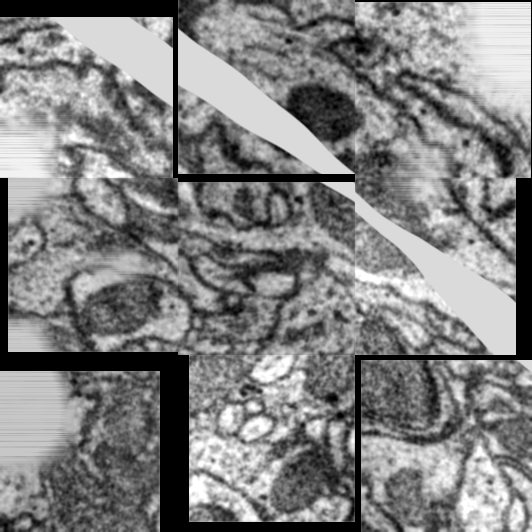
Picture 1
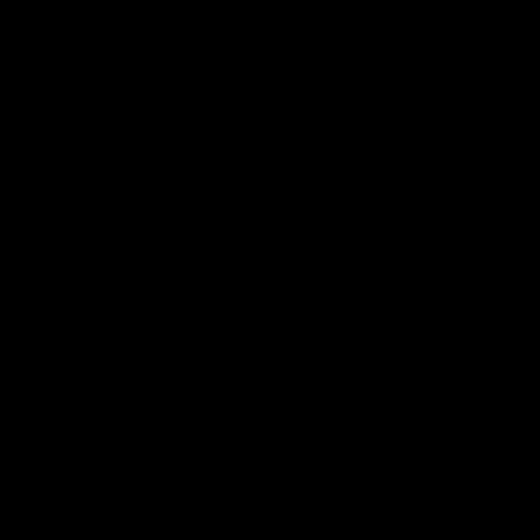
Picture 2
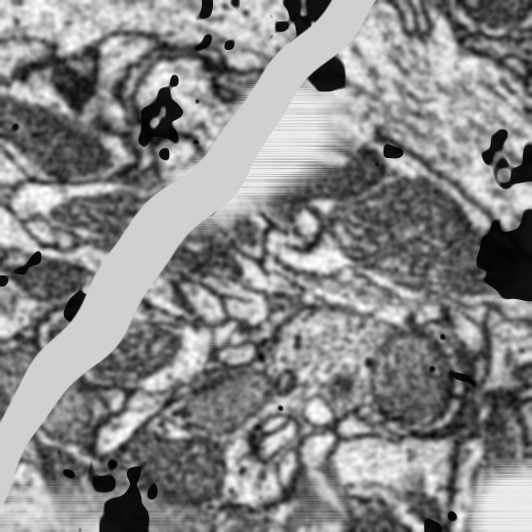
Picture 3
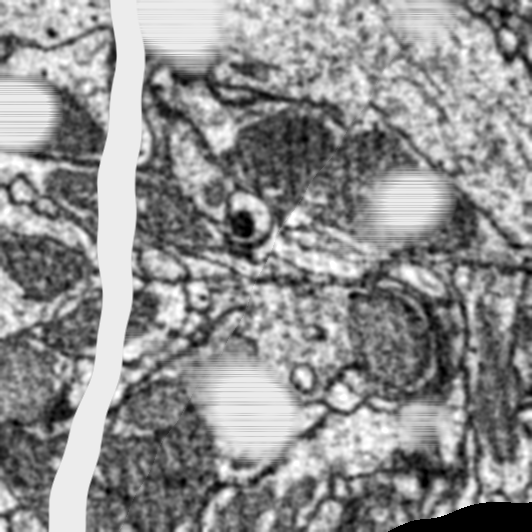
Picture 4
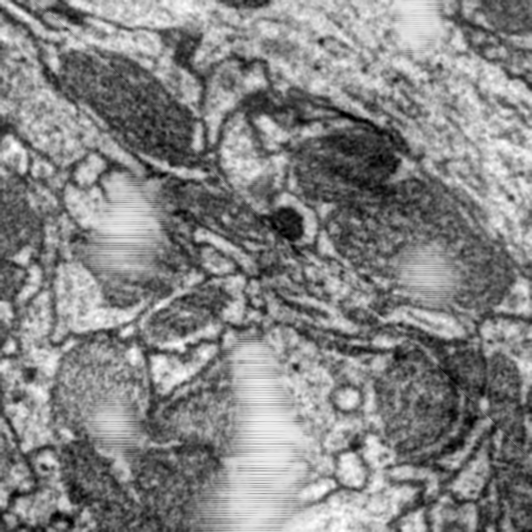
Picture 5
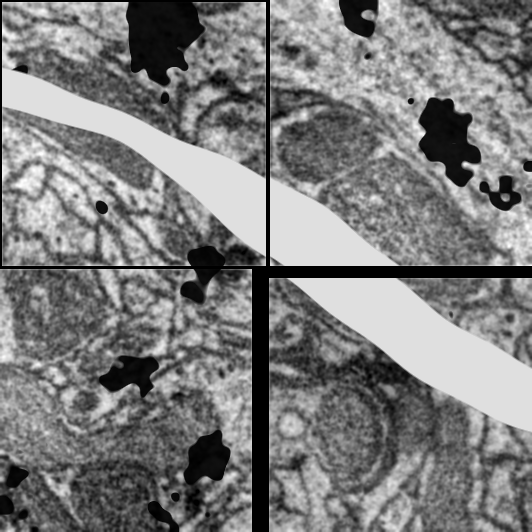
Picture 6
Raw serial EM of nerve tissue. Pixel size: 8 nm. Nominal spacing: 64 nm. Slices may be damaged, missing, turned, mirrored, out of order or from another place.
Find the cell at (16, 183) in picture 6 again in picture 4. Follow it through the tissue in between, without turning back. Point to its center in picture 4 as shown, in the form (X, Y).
(90, 193)

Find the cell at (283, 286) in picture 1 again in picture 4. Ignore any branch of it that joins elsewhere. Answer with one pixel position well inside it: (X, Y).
(198, 267)

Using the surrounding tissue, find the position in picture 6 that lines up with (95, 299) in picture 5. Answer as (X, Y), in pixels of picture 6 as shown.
(11, 338)

